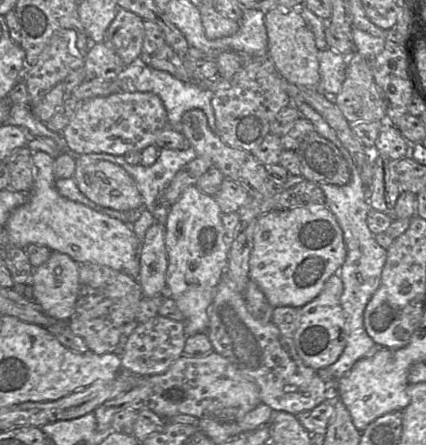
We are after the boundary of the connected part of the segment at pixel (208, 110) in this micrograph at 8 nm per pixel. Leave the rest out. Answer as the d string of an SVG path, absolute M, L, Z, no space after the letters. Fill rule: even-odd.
M142 65L137 73L130 79L130 88L139 92L152 92L160 97L167 112L167 124L169 127L181 132L181 118L191 109L201 109L206 117L210 129L217 134L216 120L211 105L214 92L202 88L194 82L184 82L174 77L169 72L155 69L148 65Z

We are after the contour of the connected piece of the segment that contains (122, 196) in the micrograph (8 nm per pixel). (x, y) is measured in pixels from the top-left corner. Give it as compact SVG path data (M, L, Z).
M76 159L73 178L80 191L92 202L117 211L143 209L141 194L132 176L107 160Z

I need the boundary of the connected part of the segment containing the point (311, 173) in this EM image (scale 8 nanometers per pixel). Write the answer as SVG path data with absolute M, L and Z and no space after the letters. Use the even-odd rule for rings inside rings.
M313 131L296 150L301 175L316 184L346 185L351 179L349 165L340 150Z

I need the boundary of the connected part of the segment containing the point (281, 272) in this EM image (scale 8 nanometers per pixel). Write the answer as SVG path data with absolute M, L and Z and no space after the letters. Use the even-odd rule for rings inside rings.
M326 204L270 211L257 220L249 279L258 285L273 308L300 308L322 291L327 279L338 273L345 258L342 229Z

